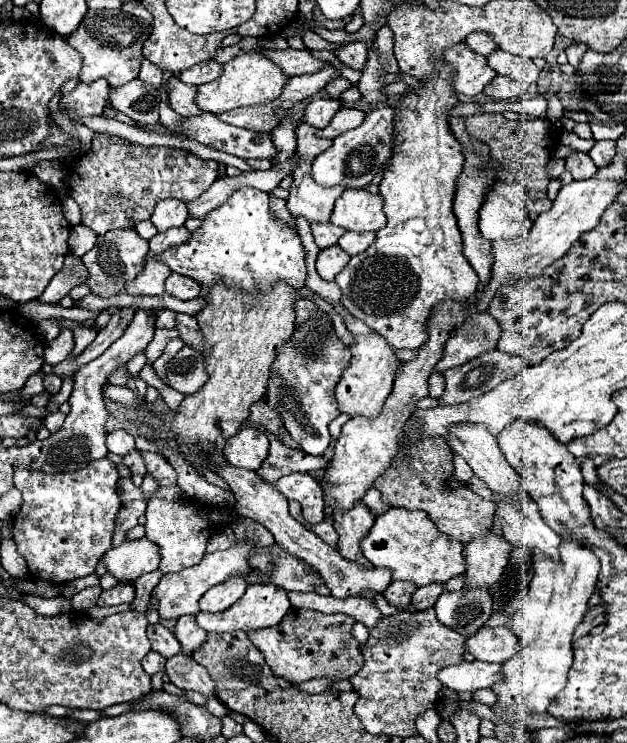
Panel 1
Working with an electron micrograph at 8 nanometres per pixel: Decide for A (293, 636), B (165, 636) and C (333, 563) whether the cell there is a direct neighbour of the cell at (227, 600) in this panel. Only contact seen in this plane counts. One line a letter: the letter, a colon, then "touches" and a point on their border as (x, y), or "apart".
A: apart
B: apart
C: apart

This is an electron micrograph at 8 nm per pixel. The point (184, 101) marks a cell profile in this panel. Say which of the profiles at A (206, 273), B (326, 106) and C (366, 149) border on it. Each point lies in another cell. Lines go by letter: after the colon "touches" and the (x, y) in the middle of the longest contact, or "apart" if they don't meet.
A: apart
B: apart
C: apart

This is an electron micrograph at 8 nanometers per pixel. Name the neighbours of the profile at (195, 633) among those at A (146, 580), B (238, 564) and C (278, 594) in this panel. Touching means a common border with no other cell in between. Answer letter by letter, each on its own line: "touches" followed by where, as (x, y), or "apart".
A: apart
B: touches (186, 614)
C: touches (198, 625)

